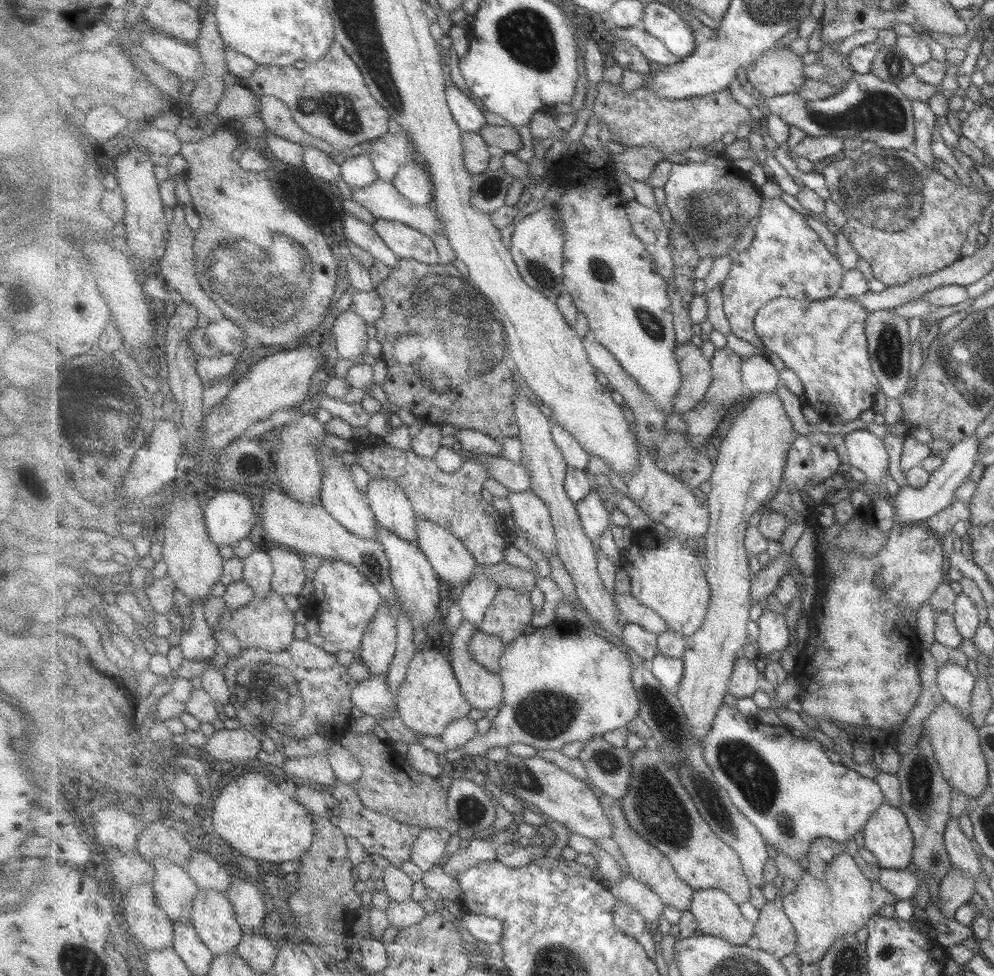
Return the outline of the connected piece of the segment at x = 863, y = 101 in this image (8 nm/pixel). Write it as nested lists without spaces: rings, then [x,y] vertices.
[[[855,72],[845,88],[825,100],[808,101],[799,93],[769,98],[753,87],[749,80],[745,82],[735,80],[730,84],[729,90],[735,100],[744,107],[755,111],[758,104],[763,104],[768,107],[771,115],[779,116],[787,124],[812,137],[840,136],[846,139],[850,136],[860,136],[882,149],[914,149],[916,140],[914,104],[903,94],[899,85],[891,84],[890,81],[875,76],[875,73]]]

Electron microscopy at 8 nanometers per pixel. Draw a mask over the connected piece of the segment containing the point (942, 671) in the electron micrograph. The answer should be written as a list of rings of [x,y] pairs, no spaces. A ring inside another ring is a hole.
[[[946,662],[938,667],[937,684],[944,700],[960,709],[963,716],[967,716],[969,712],[974,679],[974,675],[967,669],[955,663]]]

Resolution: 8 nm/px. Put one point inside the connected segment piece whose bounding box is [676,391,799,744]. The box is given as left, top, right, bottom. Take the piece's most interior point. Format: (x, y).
(749, 469)

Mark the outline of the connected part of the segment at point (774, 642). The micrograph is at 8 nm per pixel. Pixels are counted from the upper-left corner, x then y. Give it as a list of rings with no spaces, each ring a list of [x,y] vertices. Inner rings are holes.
[[[765,611],[757,621],[759,634],[754,644],[763,654],[783,652],[789,646],[789,626],[783,614]]]

